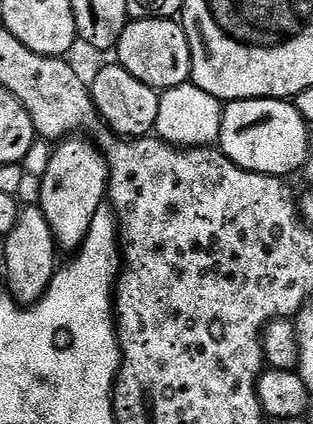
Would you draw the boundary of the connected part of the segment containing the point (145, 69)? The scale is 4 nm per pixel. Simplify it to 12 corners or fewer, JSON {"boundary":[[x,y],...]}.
{"boundary":[[170,18],[129,21],[114,54],[157,92],[192,76],[190,40]]}

